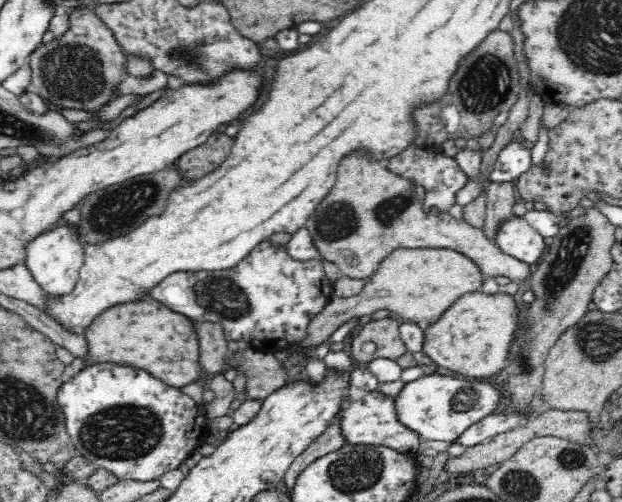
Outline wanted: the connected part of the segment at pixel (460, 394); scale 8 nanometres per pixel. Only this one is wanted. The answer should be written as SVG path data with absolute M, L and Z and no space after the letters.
M423 375L413 382L404 384L395 399L395 410L399 419L409 430L416 432L421 440L445 440L455 442L461 434L490 415L504 398L497 386L483 383L481 378L466 380L446 375Z

